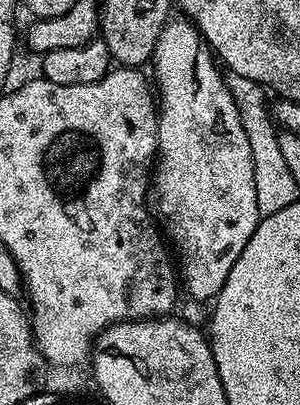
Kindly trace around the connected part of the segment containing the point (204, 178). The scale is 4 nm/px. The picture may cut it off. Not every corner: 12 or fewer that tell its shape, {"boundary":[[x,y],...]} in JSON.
{"boundary":[[196,25],[151,59],[151,210],[208,303],[262,217],[251,144]]}

